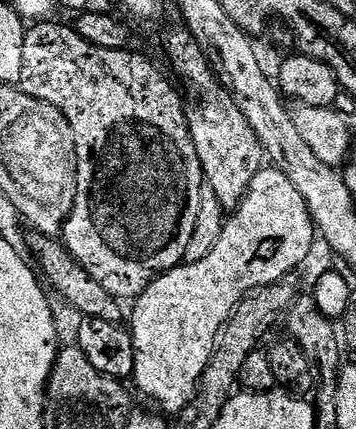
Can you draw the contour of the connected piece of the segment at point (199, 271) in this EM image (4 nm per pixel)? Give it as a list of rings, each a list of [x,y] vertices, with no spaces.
[[[262,168],[251,180],[249,189],[246,191],[244,198],[238,203],[236,209],[232,211],[233,219],[226,221],[221,227],[221,234],[213,241],[213,246],[205,252],[202,258],[197,262],[182,261],[181,266],[177,266],[174,270],[169,270],[166,274],[161,274],[157,279],[150,281],[145,290],[140,291],[136,295],[137,303],[133,306],[133,326],[131,325],[131,333],[133,335],[133,372],[131,382],[134,382],[147,397],[153,402],[158,402],[165,410],[173,410],[172,412],[180,412],[187,408],[187,404],[196,394],[197,381],[203,375],[203,370],[207,367],[207,358],[211,353],[211,346],[215,341],[215,334],[219,330],[219,326],[228,320],[228,316],[240,304],[241,299],[252,289],[259,288],[263,285],[271,285],[274,282],[280,282],[286,277],[288,270],[293,270],[305,257],[309,254],[309,249],[313,246],[313,238],[315,239],[315,227],[313,218],[309,214],[307,204],[303,200],[303,196],[293,186],[289,184],[289,178],[284,172],[276,168]]]

